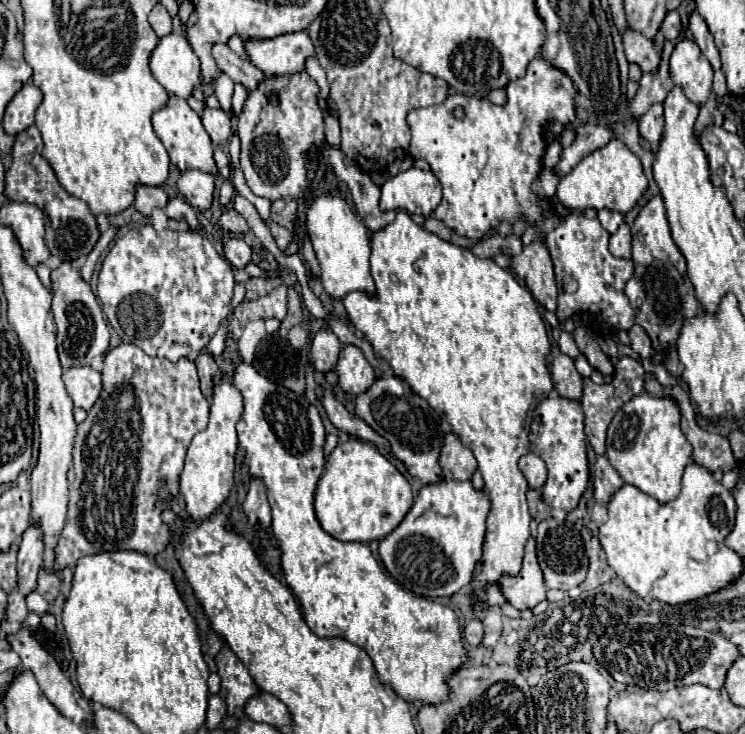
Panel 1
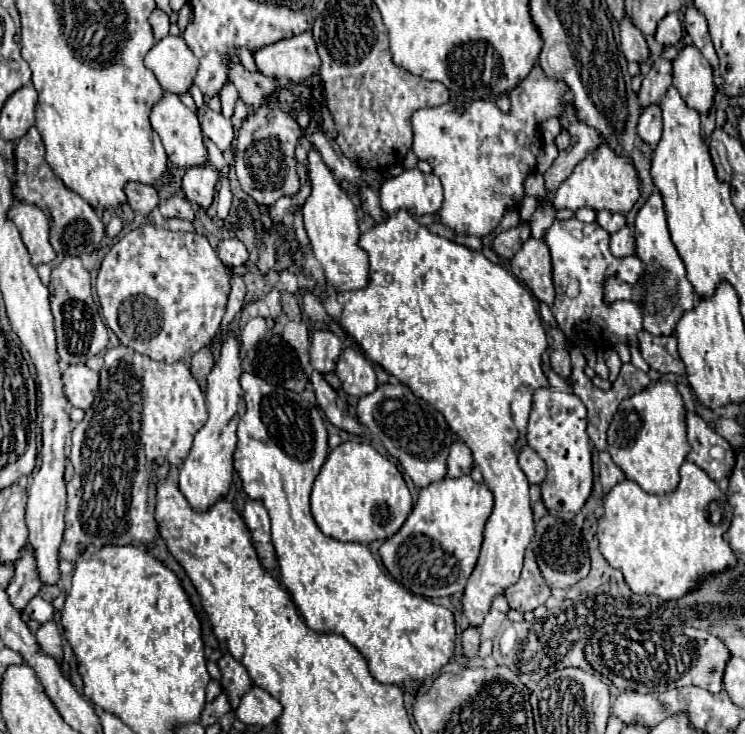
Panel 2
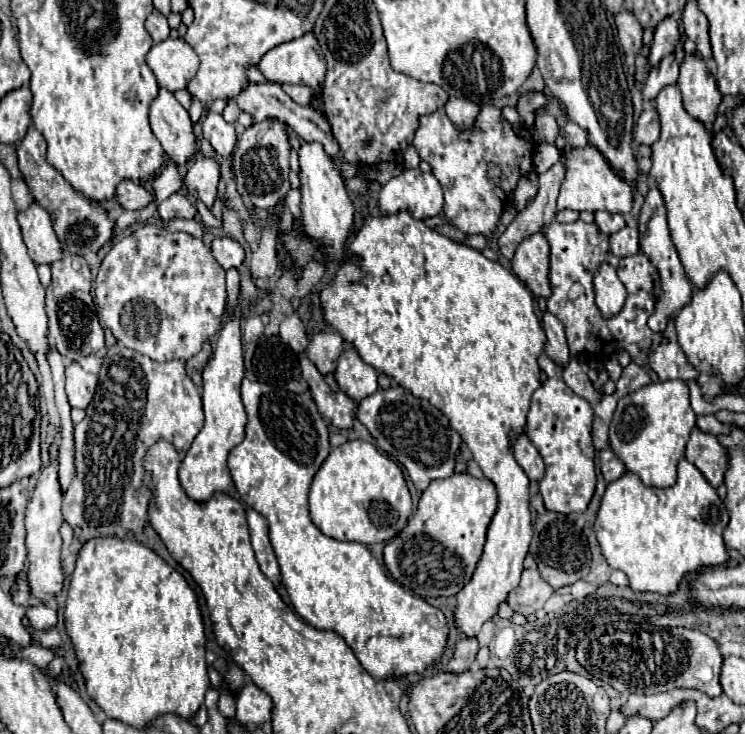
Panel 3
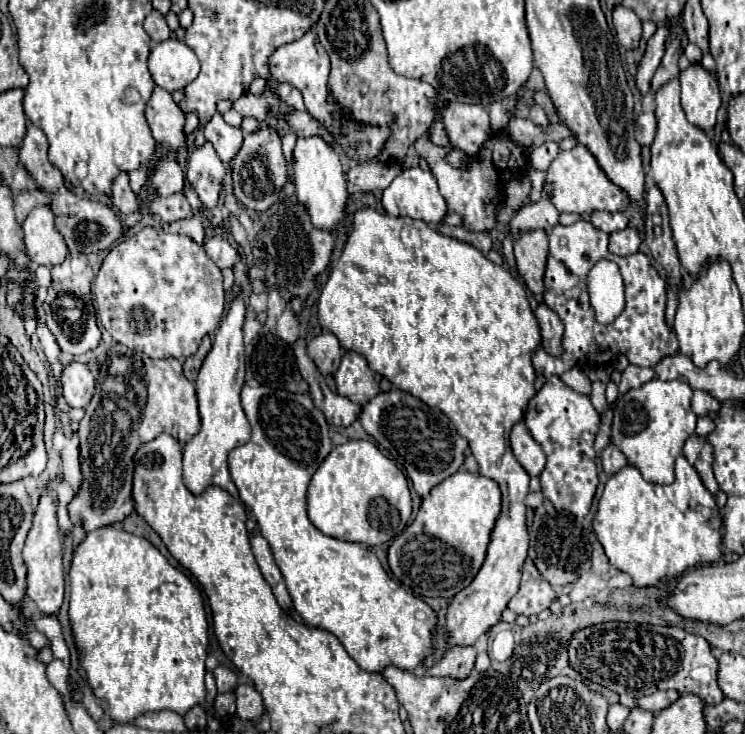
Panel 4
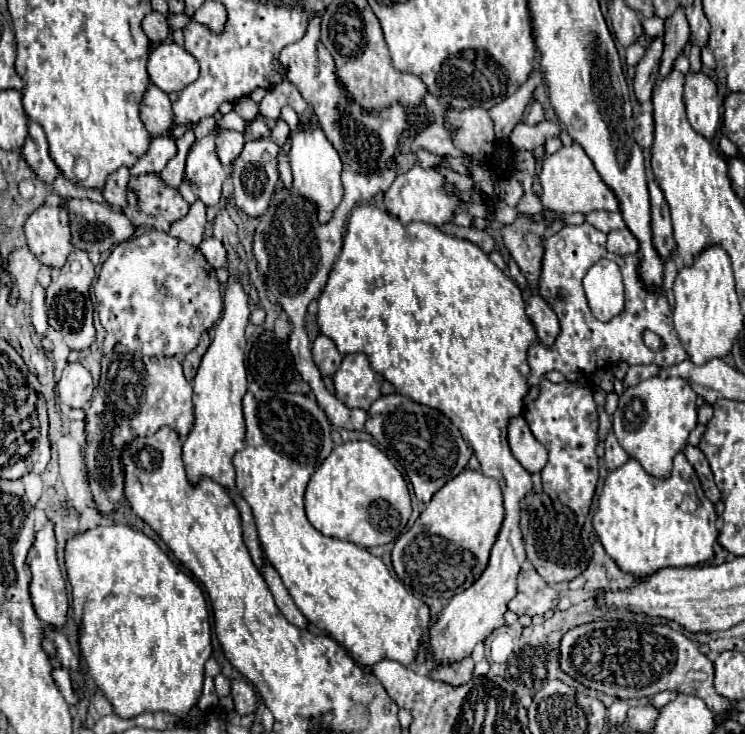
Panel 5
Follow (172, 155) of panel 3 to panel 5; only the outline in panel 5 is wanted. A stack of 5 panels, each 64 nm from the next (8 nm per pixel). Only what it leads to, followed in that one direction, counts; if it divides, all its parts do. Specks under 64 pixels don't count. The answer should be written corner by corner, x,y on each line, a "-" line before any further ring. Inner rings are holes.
150,84
148,92
140,104
140,118
146,126
146,130
158,138
158,136
172,136
172,124
174,124
174,112
170,98
164,90

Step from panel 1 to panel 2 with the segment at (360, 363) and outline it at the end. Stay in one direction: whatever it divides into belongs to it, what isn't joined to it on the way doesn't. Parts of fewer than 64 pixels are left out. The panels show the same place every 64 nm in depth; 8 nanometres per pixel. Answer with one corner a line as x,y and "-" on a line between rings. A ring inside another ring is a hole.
344,348
336,366
342,388
350,396
366,396
376,390
376,374
372,364
354,348

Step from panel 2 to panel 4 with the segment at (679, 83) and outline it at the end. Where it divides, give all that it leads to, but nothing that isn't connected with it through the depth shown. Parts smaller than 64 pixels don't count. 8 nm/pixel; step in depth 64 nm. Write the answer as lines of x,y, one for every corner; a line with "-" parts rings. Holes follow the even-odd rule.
690,64
680,72
680,84
686,118
704,132
710,132
716,124
716,112
720,108
720,90
716,78
700,64

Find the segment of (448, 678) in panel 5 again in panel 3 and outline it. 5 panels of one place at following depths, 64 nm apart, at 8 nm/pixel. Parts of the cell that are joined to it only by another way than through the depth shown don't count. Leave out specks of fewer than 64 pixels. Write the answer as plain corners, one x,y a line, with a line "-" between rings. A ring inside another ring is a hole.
462,636
458,640
458,644
456,644
454,658
450,660
450,664
444,670
448,670
448,672
464,672
464,670
468,670
472,666
474,658
476,658
476,652
478,652
478,640

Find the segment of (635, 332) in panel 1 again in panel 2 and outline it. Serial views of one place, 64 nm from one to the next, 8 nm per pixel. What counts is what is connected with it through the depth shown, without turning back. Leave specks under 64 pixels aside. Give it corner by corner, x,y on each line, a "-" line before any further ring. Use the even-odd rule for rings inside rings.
646,330
638,332
638,350
642,358
662,374
678,374
684,376
684,364
676,350
674,336
652,336

